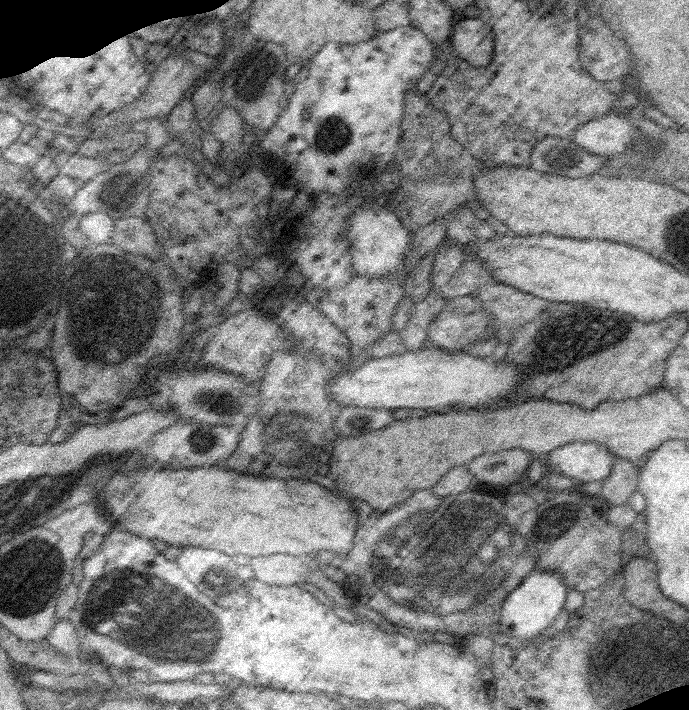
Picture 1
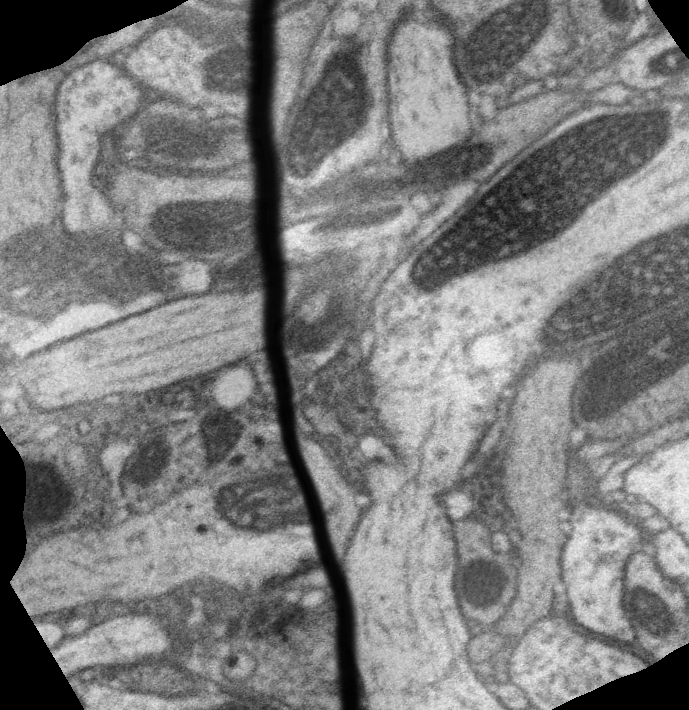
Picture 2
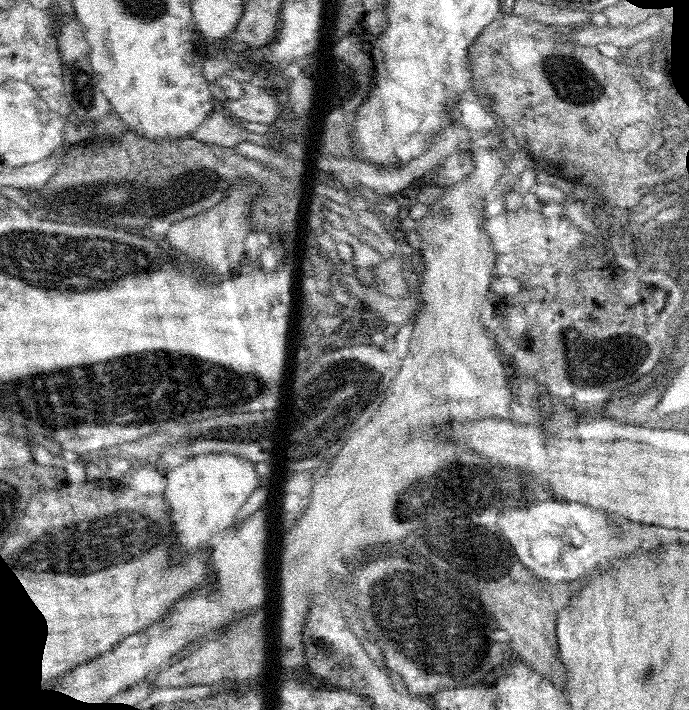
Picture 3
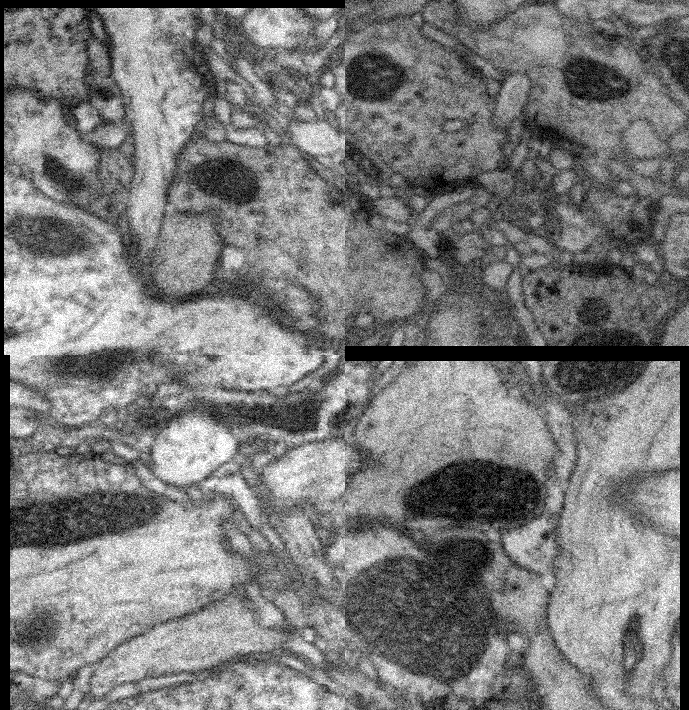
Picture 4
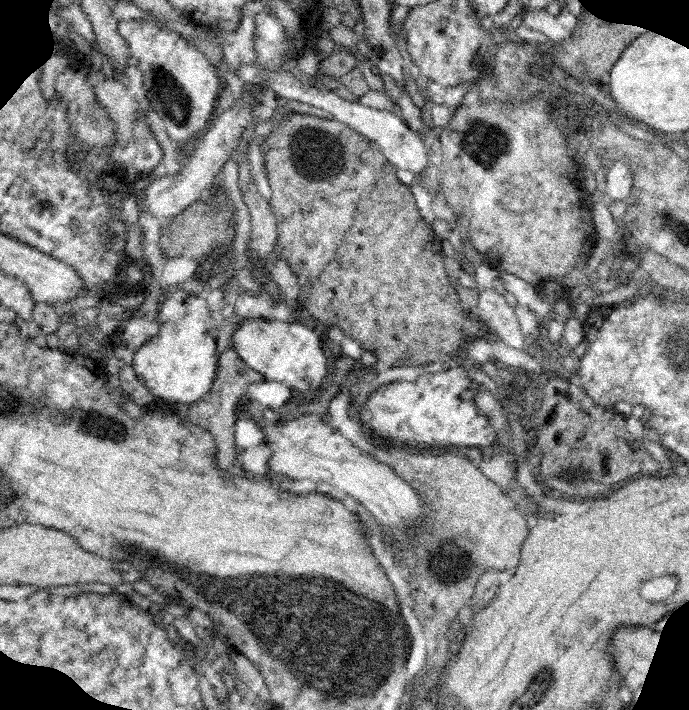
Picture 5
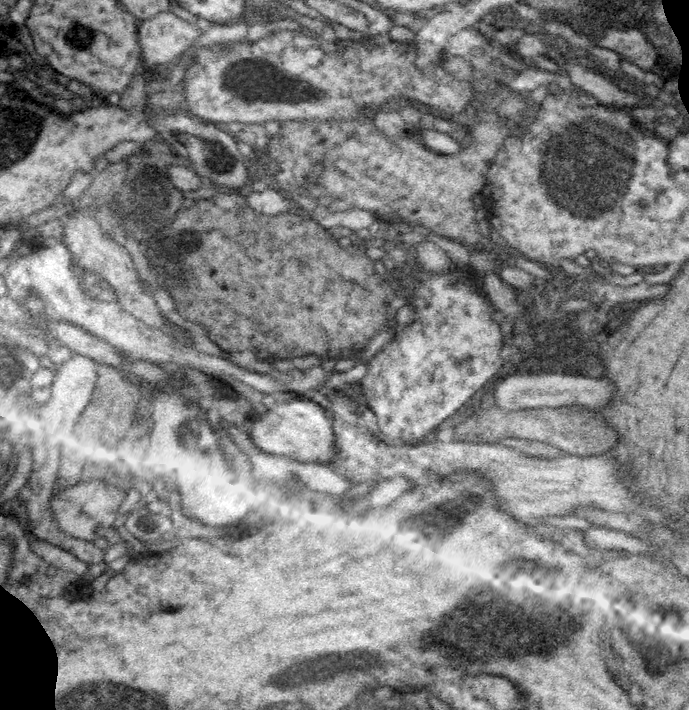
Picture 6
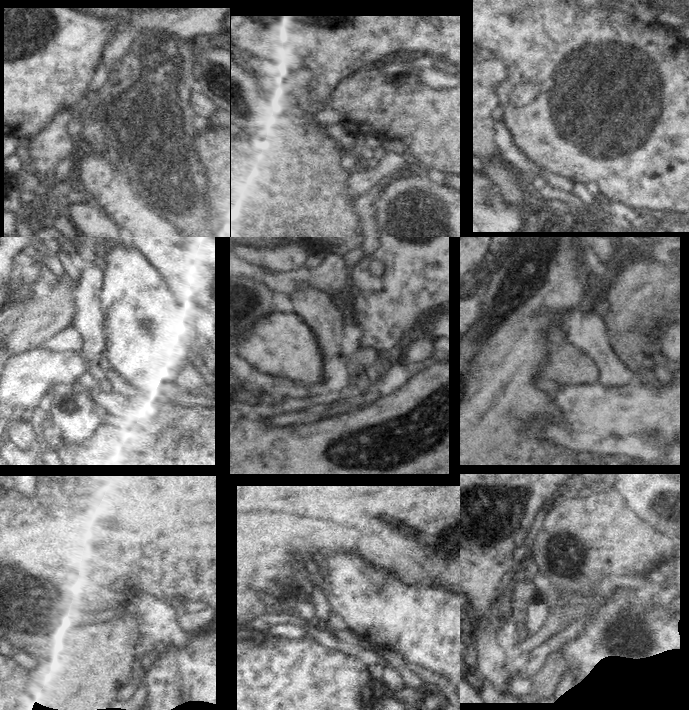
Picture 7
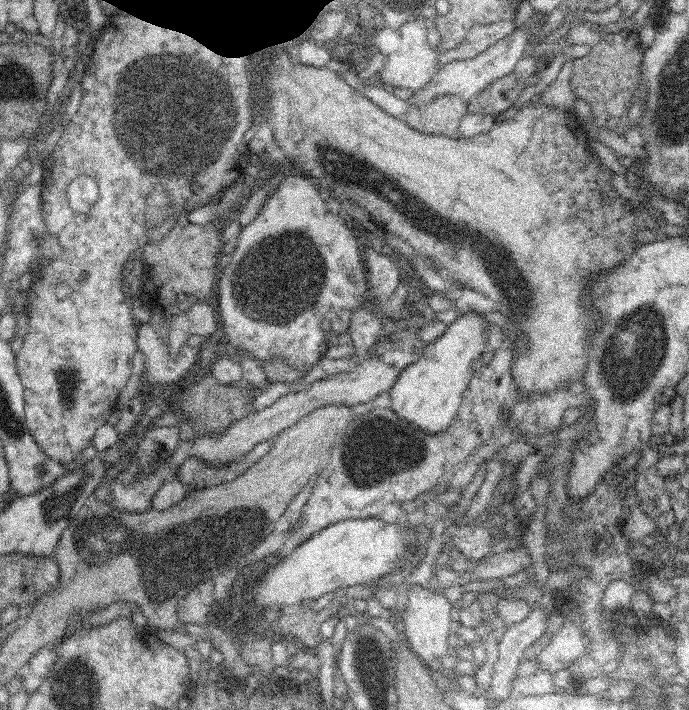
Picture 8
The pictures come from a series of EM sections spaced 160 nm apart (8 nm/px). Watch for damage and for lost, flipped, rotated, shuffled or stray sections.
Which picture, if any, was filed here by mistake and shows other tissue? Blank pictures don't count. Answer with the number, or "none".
1

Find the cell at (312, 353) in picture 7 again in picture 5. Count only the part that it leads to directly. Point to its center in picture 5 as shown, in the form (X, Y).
(289, 353)

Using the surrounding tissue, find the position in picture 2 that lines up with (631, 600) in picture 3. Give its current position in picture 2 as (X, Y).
(14, 264)

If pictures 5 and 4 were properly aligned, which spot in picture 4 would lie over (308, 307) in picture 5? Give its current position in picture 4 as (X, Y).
(291, 323)

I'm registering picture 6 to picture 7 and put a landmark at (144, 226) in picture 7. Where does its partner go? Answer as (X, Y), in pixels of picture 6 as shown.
(154, 317)

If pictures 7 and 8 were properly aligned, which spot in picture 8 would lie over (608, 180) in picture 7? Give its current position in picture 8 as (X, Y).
(258, 110)

